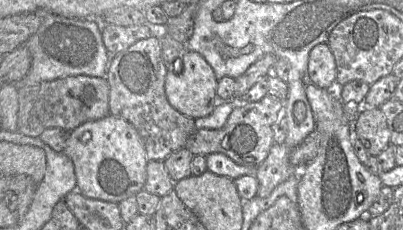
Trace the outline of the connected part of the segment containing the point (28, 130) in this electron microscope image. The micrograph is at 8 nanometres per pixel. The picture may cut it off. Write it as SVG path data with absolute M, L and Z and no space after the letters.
M75 75L17 88L18 114L16 131L39 137L50 128L72 131L87 121L106 117L109 111L109 84L105 77Z

